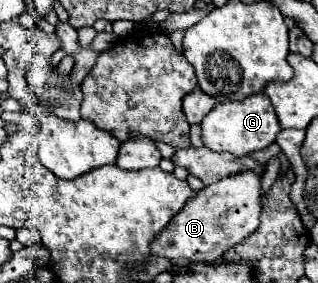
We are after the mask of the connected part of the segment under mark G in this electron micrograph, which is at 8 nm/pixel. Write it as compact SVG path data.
M265 93L251 95L245 101L229 101L229 103L215 105L201 123L201 139L207 149L217 153L227 151L237 157L245 157L253 151L265 149L267 145L275 143L279 131L281 127L279 127L275 109Z

